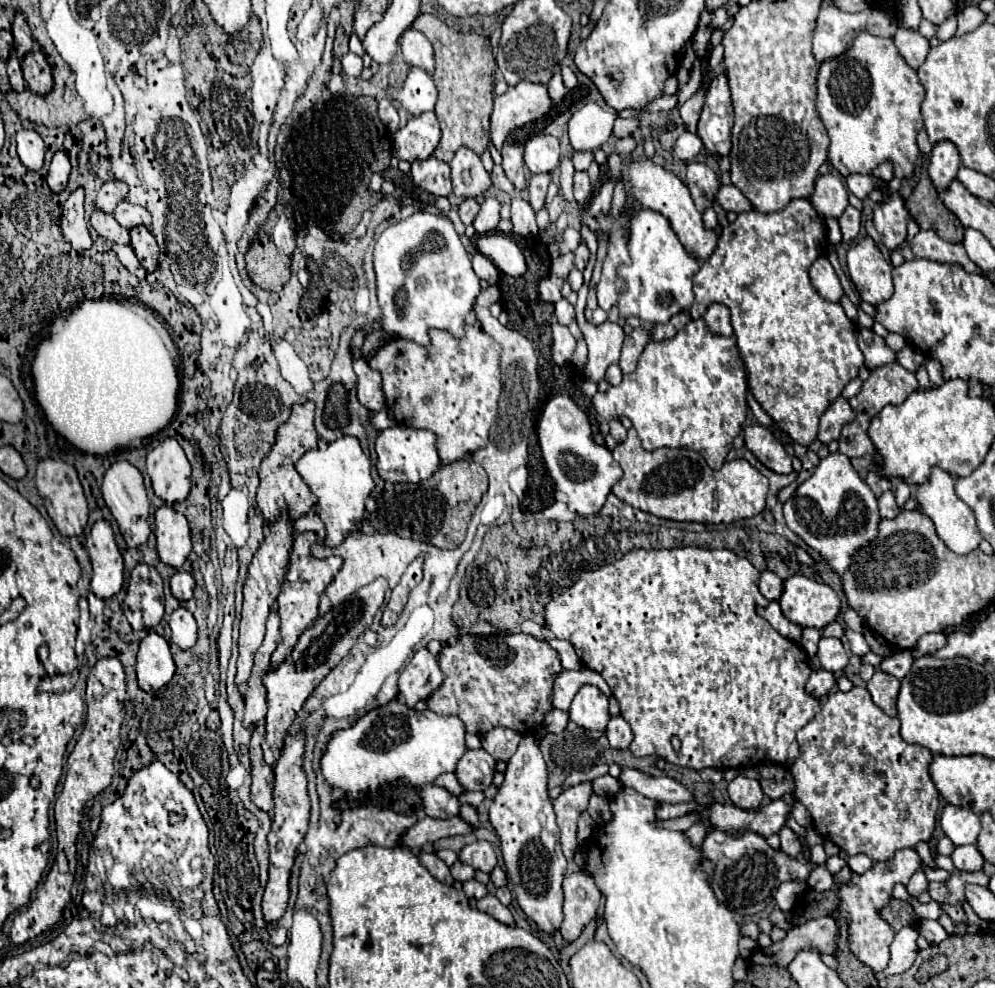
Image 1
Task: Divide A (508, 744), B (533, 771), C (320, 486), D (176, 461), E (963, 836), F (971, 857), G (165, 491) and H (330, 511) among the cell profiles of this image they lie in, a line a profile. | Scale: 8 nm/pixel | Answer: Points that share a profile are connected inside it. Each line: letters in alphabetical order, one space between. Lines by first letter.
A
B
C H
D G
E
F

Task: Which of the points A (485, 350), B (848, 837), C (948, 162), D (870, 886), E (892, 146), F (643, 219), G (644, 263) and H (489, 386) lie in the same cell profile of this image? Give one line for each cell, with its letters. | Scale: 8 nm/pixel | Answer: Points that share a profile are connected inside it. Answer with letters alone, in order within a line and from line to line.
A H
B
C
D
E
F G

